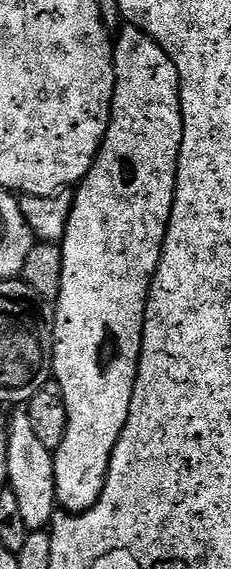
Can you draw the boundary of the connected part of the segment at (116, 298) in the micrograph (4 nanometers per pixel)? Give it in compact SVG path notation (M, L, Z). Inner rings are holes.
M124 26L115 33L112 61L116 75L112 117L96 161L72 198L70 222L62 241L62 290L54 301L52 374L60 383L66 402L66 434L54 450L54 482L57 505L73 514L90 510L98 502L112 451L130 414L144 333L144 311L174 206L176 171L184 133L180 79L166 50L142 30Z

